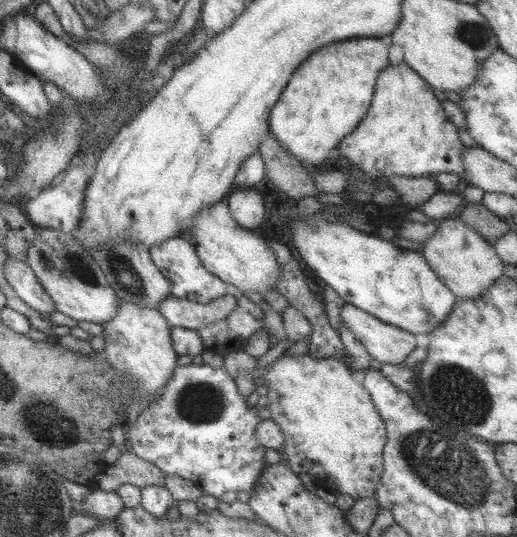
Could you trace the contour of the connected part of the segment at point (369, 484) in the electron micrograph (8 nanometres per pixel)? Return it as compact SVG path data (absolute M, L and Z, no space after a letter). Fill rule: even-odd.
M284 356L269 365L270 369L262 378L268 387L265 396L270 410L270 420L274 421L283 432L283 450L288 461L288 468L296 474L306 474L308 466L314 468L320 480L336 482L337 492L347 494L353 499L372 498L381 481L383 471L382 451L387 436L382 418L378 415L374 403L366 389L354 378L352 370L343 360L337 358L312 358L302 356Z

